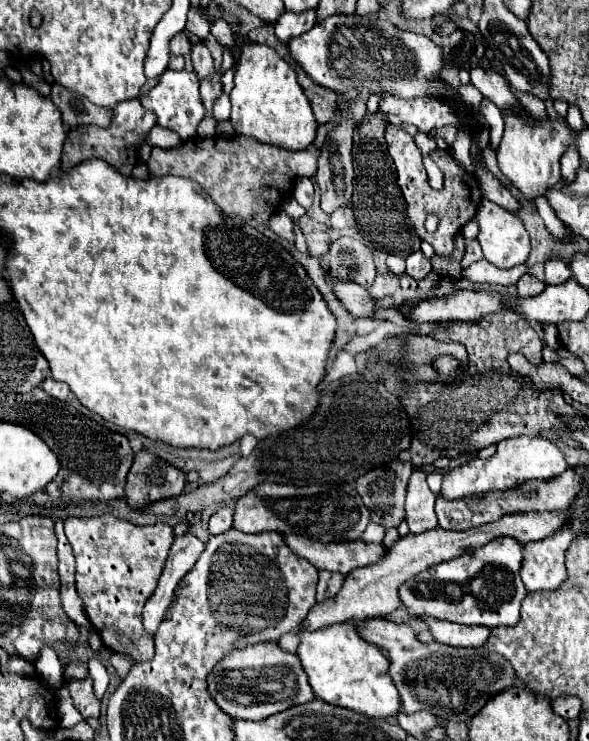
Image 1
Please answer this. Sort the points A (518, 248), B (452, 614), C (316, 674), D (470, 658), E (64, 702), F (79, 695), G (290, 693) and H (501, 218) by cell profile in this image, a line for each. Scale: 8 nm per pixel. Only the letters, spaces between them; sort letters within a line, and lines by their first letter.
A H
B
C
D
E
F
G

